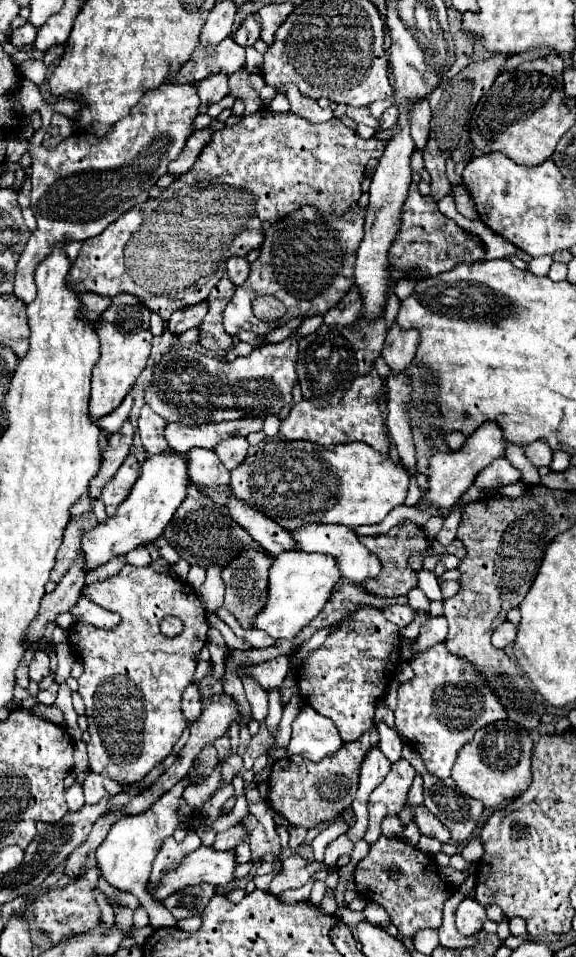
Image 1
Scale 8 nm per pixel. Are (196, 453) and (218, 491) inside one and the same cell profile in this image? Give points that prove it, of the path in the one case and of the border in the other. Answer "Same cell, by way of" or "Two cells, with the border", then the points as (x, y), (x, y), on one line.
Same cell, by way of (201, 475), (214, 487)

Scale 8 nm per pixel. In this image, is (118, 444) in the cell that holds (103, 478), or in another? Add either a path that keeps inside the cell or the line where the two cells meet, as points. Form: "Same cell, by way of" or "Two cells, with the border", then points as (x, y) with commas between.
Same cell, by way of (118, 461)

